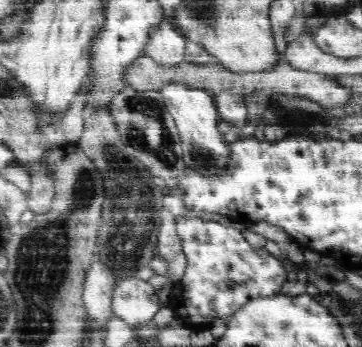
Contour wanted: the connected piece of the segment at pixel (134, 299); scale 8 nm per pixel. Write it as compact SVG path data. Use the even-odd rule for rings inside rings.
M137 278L116 282L111 296L113 312L133 330L139 324L150 324L161 308L157 292L148 281Z

